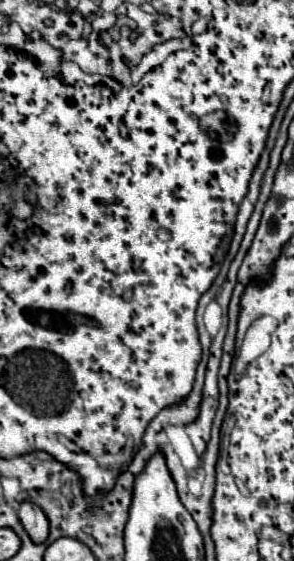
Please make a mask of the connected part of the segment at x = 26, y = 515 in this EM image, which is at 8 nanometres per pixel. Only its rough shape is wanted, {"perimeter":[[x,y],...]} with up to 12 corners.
{"perimeter":[[23,502],[17,512],[23,528],[35,544],[49,536],[43,510]]}

